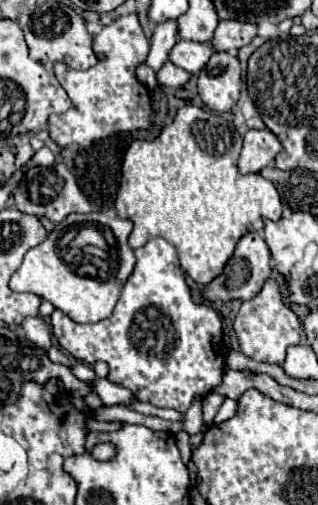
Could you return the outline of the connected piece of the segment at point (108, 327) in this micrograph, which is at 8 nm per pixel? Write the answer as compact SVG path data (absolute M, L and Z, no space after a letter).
M152 238L146 246L136 252L136 268L122 288L122 296L114 308L114 314L96 324L76 324L64 312L52 312L52 334L76 360L84 364L94 364L104 360L110 366L108 378L116 384L126 386L134 398L140 402L150 402L158 408L174 408L178 412L186 410L192 398L206 396L224 372L224 350L222 350L222 322L220 316L206 304L196 304L186 284L184 272L178 264L174 246L164 238Z

